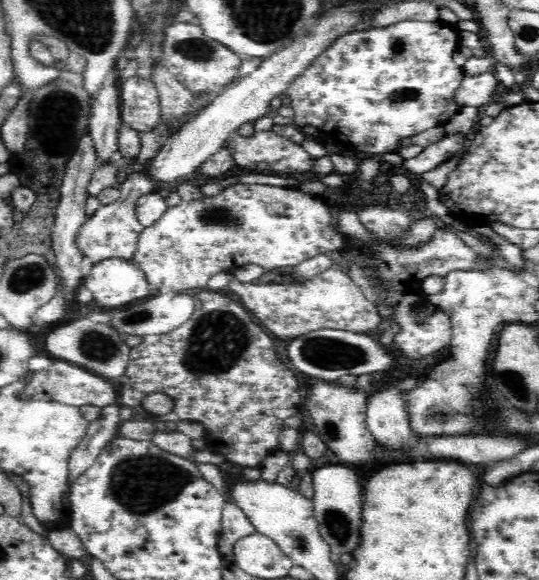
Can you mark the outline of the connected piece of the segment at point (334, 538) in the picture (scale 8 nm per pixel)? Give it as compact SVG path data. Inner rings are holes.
M339 462L313 467L308 479L313 483L314 512L320 535L328 542L331 557L354 553L360 547L360 525L363 523L363 483L358 483L353 466Z

